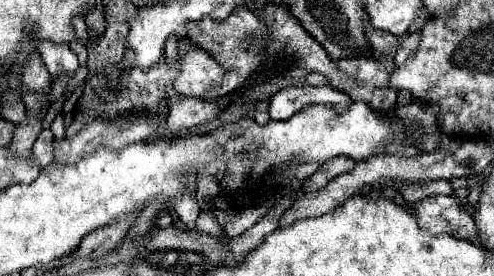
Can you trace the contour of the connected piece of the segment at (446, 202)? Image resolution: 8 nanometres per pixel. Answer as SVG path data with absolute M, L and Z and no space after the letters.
M436 195L426 197L410 205L412 213L418 217L418 223L428 233L448 233L448 235L460 235L460 233L474 233L476 225L466 209L462 209L452 197Z

